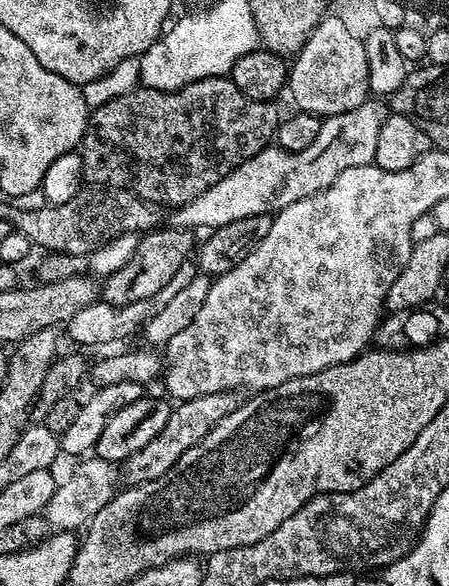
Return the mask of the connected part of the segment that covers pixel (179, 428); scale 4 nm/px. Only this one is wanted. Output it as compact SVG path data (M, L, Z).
M234 391L177 401L170 408L167 423L163 423L159 435L155 435L155 439L151 439L151 443L146 443L143 451L135 451L135 455L131 455L124 461L124 480L126 477L129 485L142 485L151 483L151 479L159 479L159 475L167 475L167 471L171 471L171 467L175 467L175 463L179 463L182 455L191 451L191 447L195 447L195 443L203 440L219 422L227 419L227 415L231 415L231 411L235 411L241 406L242 400L242 394Z

